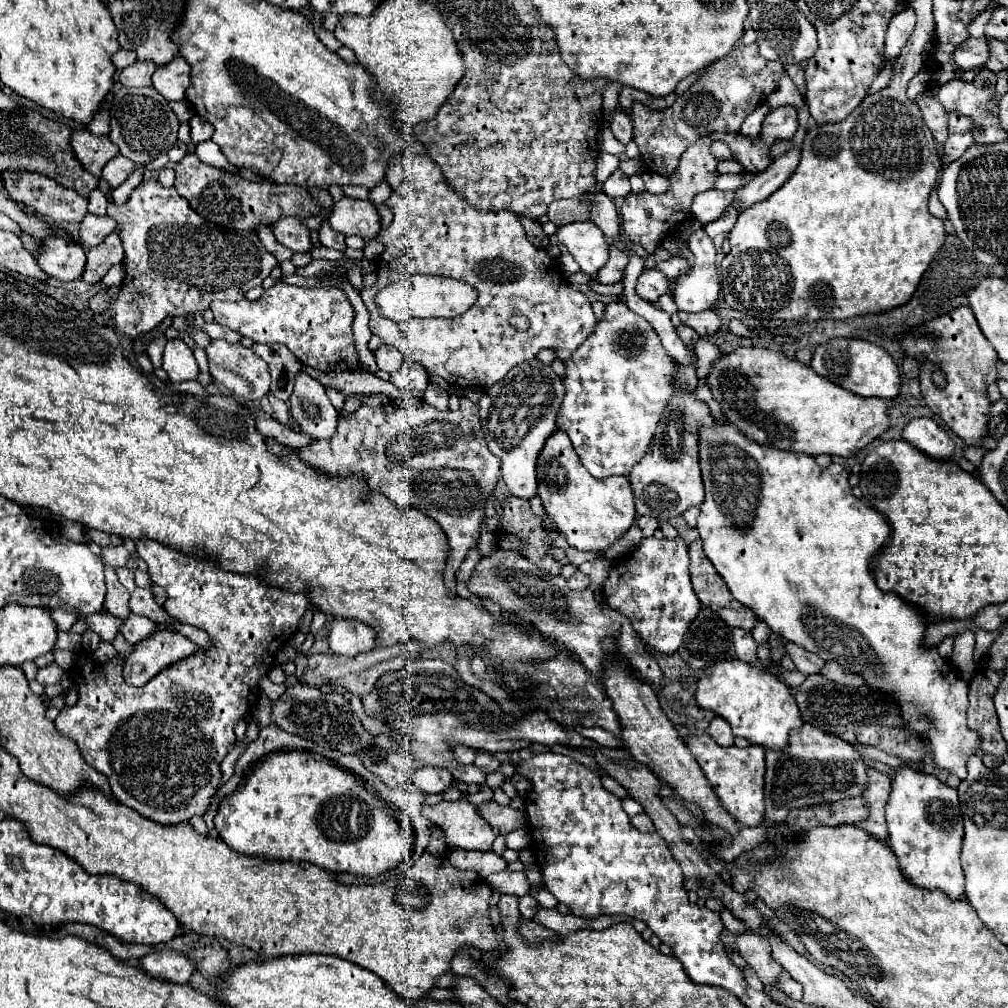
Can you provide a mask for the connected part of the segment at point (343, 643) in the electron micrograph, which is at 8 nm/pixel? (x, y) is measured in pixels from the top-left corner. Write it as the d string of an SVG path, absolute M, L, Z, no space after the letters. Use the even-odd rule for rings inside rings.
M335 617L329 631L329 647L335 655L347 655L347 657L367 653L373 647L377 647L375 631L371 631L371 627L355 619Z

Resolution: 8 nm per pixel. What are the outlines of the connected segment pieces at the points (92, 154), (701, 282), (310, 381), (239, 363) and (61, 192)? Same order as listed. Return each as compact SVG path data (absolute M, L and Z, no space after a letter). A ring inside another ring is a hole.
M87 129L73 131L71 145L75 157L81 161L81 165L91 171L91 175L99 177L105 163L119 155L119 149L109 141L109 137L95 137Z
M703 235L689 237L689 249L695 255L695 267L691 275L681 275L675 281L673 301L677 309L711 309L721 289L715 267L715 245Z
M299 371L289 403L291 417L301 433L311 435L313 439L331 439L331 435L335 435L337 409L331 405L317 379Z
M213 339L205 347L205 353L209 357L209 373L211 373L213 381L219 383L221 387L225 387L233 397L247 397L249 401L255 401L269 393L271 375L269 375L267 363L259 355L255 355L251 349L243 347L241 343L231 345L227 341Z
M3 173L1 175L9 195L17 201L23 201L25 205L31 205L39 215L55 221L55 223L81 223L81 219L87 213L87 197L79 195L77 191L71 191L59 183L55 183L53 179L47 179L45 175L37 175L37 173Z

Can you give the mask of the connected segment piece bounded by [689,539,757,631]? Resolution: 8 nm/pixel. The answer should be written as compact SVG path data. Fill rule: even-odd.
M695 539L689 545L689 557L691 557L691 583L699 601L705 607L713 609L727 625L743 627L747 631L753 629L757 621L755 613L749 607L743 607L743 603L733 599L723 577L715 571L713 563L703 553L701 539Z

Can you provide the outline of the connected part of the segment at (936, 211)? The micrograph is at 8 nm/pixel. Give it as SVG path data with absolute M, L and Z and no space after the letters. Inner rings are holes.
M937 190L931 192L928 208L931 214L939 219L947 219L947 213L941 202L939 201Z

